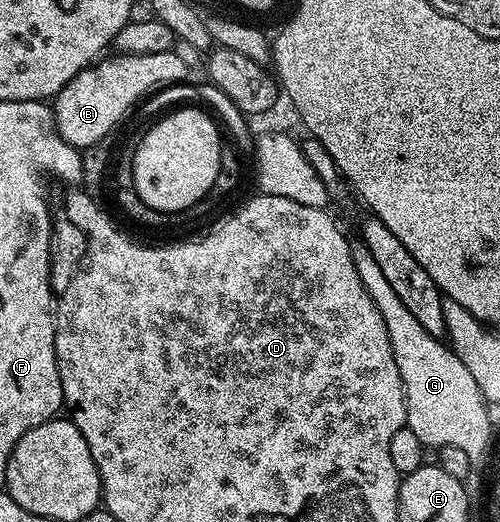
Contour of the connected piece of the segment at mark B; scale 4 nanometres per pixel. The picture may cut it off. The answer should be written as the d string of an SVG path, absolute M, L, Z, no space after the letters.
M174 52L149 54L114 54L100 59L90 68L83 68L53 97L55 130L65 142L84 150L99 140L112 135L115 127L127 116L131 107L138 105L160 86L184 83L189 70Z

